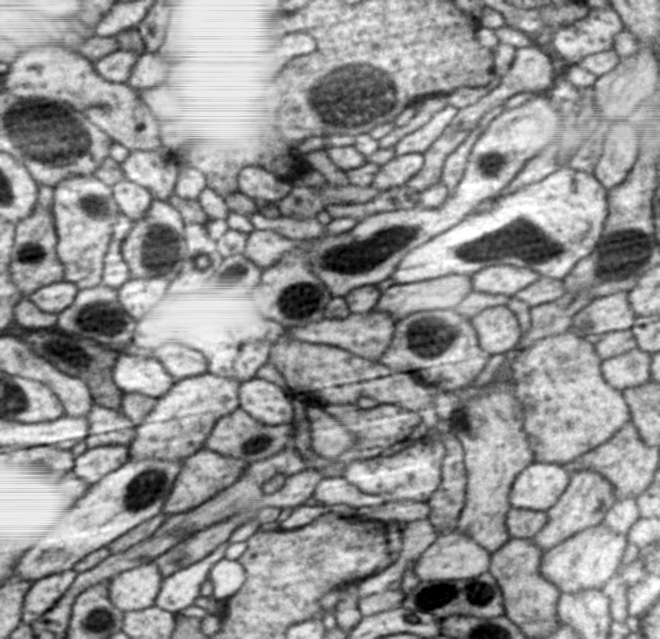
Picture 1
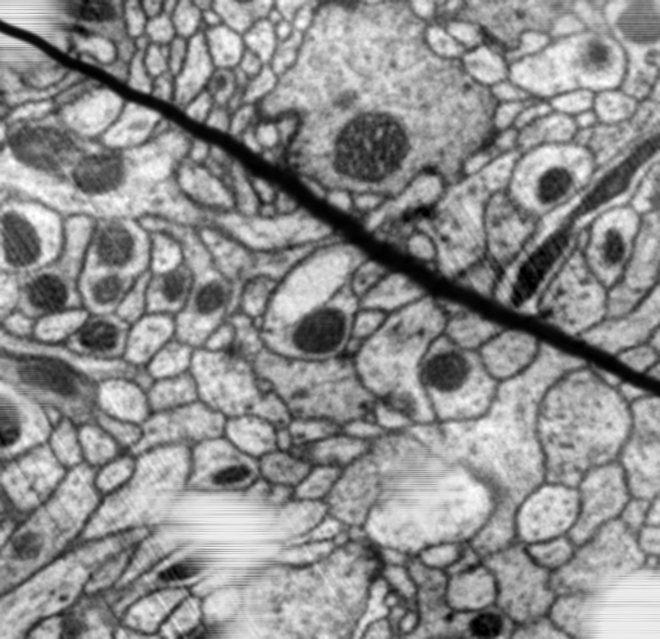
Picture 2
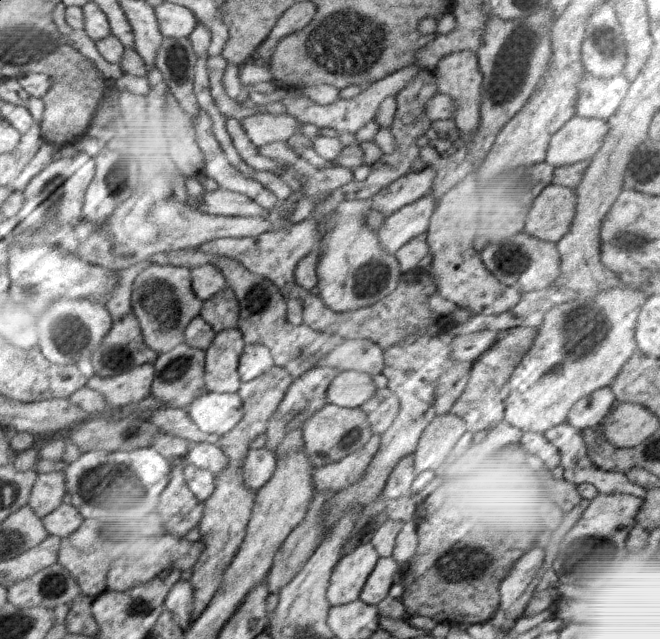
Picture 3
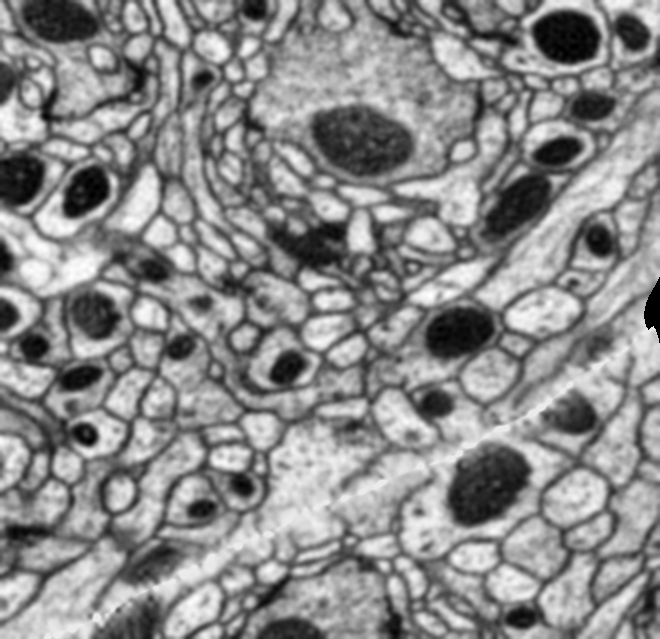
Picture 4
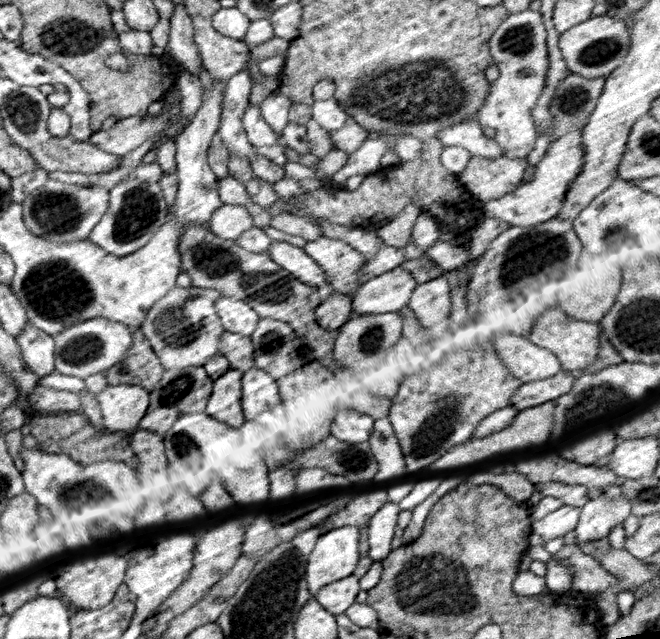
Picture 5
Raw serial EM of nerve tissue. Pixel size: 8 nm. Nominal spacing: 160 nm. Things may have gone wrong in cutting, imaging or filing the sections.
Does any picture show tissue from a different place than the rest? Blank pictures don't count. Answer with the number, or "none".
none

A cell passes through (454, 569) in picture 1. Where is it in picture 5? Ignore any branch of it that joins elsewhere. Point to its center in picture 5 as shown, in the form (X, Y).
(632, 459)

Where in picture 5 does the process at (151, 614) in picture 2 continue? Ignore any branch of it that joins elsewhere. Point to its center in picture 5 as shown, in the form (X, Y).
(335, 557)

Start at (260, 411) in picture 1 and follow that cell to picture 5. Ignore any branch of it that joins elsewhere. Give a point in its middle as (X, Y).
(349, 426)

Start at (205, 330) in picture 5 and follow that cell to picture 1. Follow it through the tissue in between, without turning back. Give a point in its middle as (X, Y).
(84, 211)

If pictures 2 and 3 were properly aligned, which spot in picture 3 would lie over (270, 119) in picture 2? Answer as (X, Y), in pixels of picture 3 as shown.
(237, 66)

